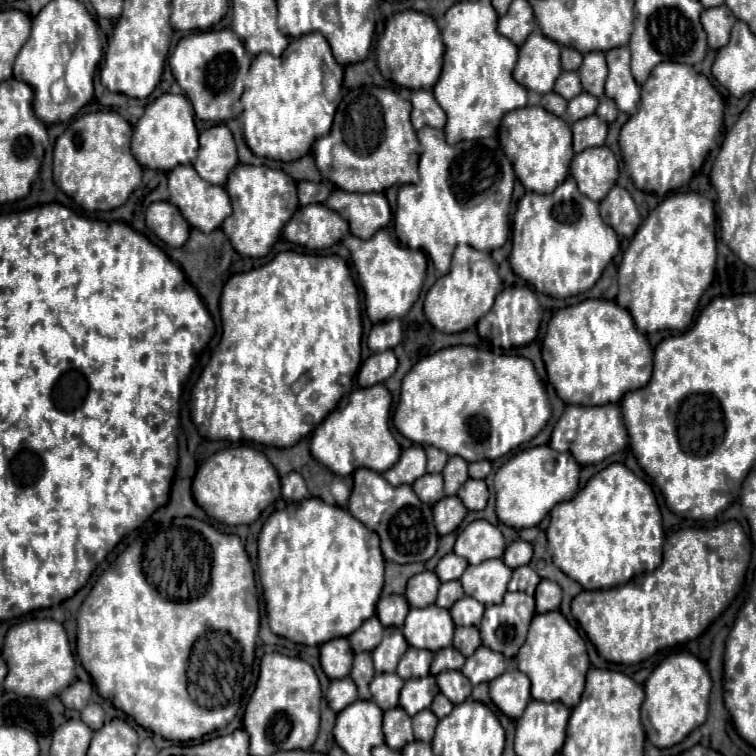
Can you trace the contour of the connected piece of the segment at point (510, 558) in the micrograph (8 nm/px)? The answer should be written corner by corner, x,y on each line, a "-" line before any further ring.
516,540
512,542
506,552
504,552
504,558
502,562
508,566
508,568
518,568
518,566
524,566
528,564
532,558
532,544
530,542
524,542
524,540

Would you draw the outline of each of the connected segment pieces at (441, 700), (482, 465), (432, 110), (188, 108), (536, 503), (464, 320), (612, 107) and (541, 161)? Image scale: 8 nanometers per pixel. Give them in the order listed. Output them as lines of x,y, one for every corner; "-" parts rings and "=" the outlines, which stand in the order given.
438,694
436,698
434,698
434,702
432,702
432,712
438,716
438,718
444,718
444,716
448,716
448,712
452,712
452,702
444,696
444,694
=
482,460
482,462
472,462
468,464
468,474
470,478
478,478
478,480
484,480
490,472
490,462
488,460
=
414,90
410,102
412,102
412,124
416,130
424,126
444,128
446,116
440,104
436,104
432,90
=
162,94
146,106
132,136
132,154
138,164
152,170
170,172
180,164
192,164
198,156
198,130
194,124
192,104
182,94
=
534,446
514,454
494,476
496,516
504,526
522,530
538,526
548,512
566,500
572,500
580,484
580,466
572,454
560,454
550,446
=
458,246
452,258
452,270
438,278
436,284
428,290
424,300
424,314
428,322
444,332
458,334
472,328
488,308
492,308
496,294
500,292
502,282
498,278
498,266
494,264
490,252
480,252
472,246
=
600,98
600,106
596,110
596,116
600,116
604,122
612,124
616,120
616,116
618,116
618,108
616,108
616,104
612,100
=
524,106
508,112
500,122
498,140
508,160
512,160
518,180
528,192
548,194
566,180
574,156
572,130
562,118
552,116
552,112
542,106

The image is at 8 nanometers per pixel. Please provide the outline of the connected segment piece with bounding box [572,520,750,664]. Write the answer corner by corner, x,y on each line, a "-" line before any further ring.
736,520
716,528
686,528
674,532
664,542
664,560
653,572
636,576
610,590
584,590
572,600
572,616
582,626
600,658
616,664
638,664
656,654
656,650
696,640
720,616
736,596
750,564
750,542

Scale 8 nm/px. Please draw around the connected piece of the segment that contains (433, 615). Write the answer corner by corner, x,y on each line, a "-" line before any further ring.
432,604
428,608
410,608
402,632
410,646
438,652
452,644
454,624
446,608

